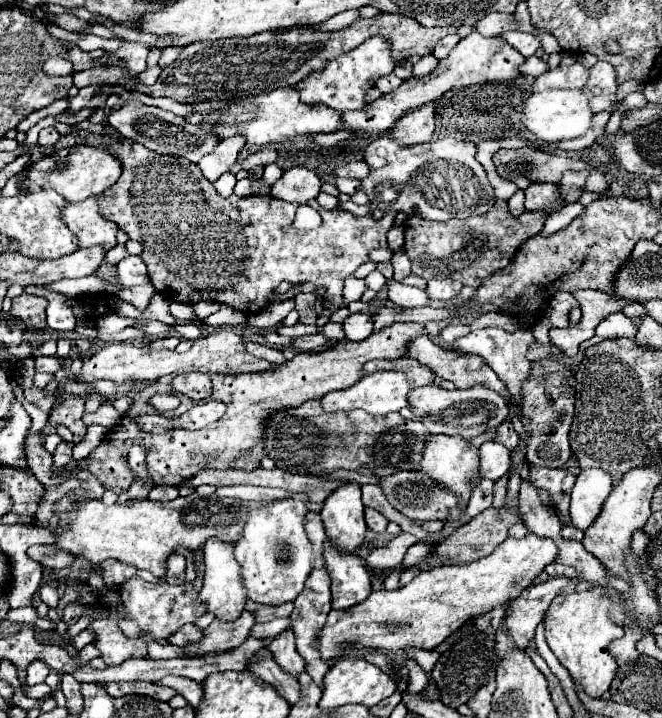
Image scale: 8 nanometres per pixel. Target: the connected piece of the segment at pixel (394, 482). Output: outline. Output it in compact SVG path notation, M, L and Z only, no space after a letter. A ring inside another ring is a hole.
M414 470L412 472L396 472L388 478L380 478L380 488L386 494L388 502L398 512L402 512L404 516L414 518L414 520L440 520L440 522L444 522L448 518L448 510L460 502L460 498L454 492L450 492L448 488L442 488L428 474L414 472Z

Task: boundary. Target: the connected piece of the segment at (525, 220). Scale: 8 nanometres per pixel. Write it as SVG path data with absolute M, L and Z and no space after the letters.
M498 200L488 214L472 218L452 218L448 222L430 222L420 216L408 216L404 222L404 252L412 262L412 274L430 280L430 278L456 278L464 286L478 288L484 278L508 266L516 250L524 240L538 234L544 228L548 214L524 212L512 216L506 200Z

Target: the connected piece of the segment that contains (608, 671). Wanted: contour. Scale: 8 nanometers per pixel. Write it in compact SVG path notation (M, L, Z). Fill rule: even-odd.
M594 588L558 596L552 600L544 618L550 650L590 698L602 698L610 688L610 682L616 674L616 658L610 654L610 644L624 636L624 630L608 620L608 608L610 600L600 588Z

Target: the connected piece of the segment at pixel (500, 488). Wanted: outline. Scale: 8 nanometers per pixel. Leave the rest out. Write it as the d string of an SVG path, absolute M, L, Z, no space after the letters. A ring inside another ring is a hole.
M511 463L509 471L502 478L500 478L495 482L492 506L497 509L501 508L505 504L505 499L507 494L507 484L512 469L513 469L513 463Z

